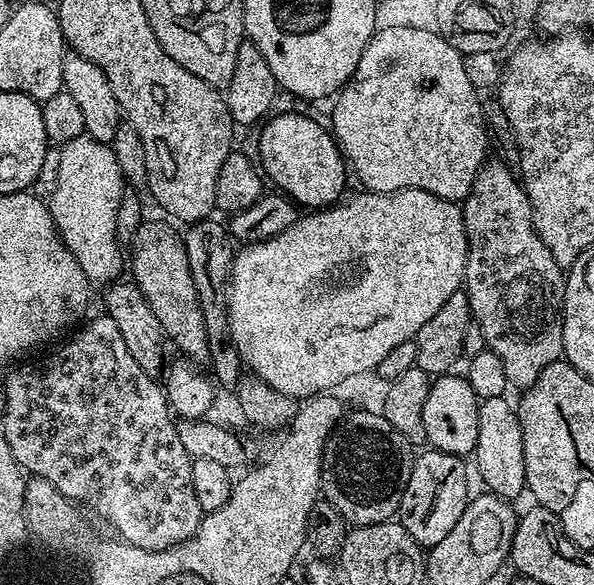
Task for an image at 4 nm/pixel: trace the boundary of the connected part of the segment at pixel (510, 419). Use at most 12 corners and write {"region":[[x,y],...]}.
{"region":[[506,396],[482,399],[473,460],[486,488],[527,489],[519,415]]}

